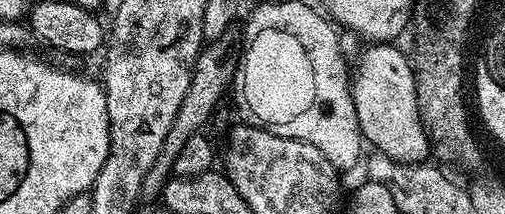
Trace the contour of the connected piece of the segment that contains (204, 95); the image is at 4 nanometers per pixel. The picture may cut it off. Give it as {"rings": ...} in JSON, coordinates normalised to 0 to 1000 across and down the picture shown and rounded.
{"rings":[[[442,164],[430,187],[414,196],[394,248],[386,280],[384,336],[378,350],[378,388],[372,407],[370,439],[364,444],[362,477],[356,481],[354,528],[333,612],[331,645],[325,650],[321,715],[315,720],[299,790],[285,818],[279,869],[279,916],[319,925],[321,883],[329,869],[331,846],[341,822],[345,748],[349,724],[356,724],[356,687],[372,668],[372,650],[382,621],[398,621],[410,593],[408,561],[424,519],[424,500],[438,472],[440,444],[448,411],[457,411],[459,383],[467,360],[467,248],[455,234],[453,168]]]}

